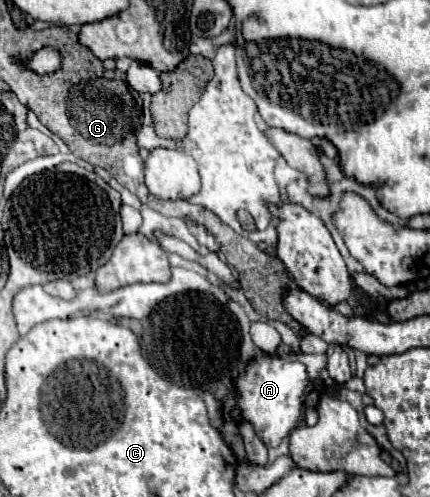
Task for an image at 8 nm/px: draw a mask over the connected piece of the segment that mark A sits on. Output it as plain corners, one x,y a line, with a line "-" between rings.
276,356
260,358
246,366
244,374
236,382
238,406
242,408
242,418
252,422
256,434
266,446
276,446
280,440
298,426
298,416
302,410
302,392
308,386
306,368
300,362
286,362

